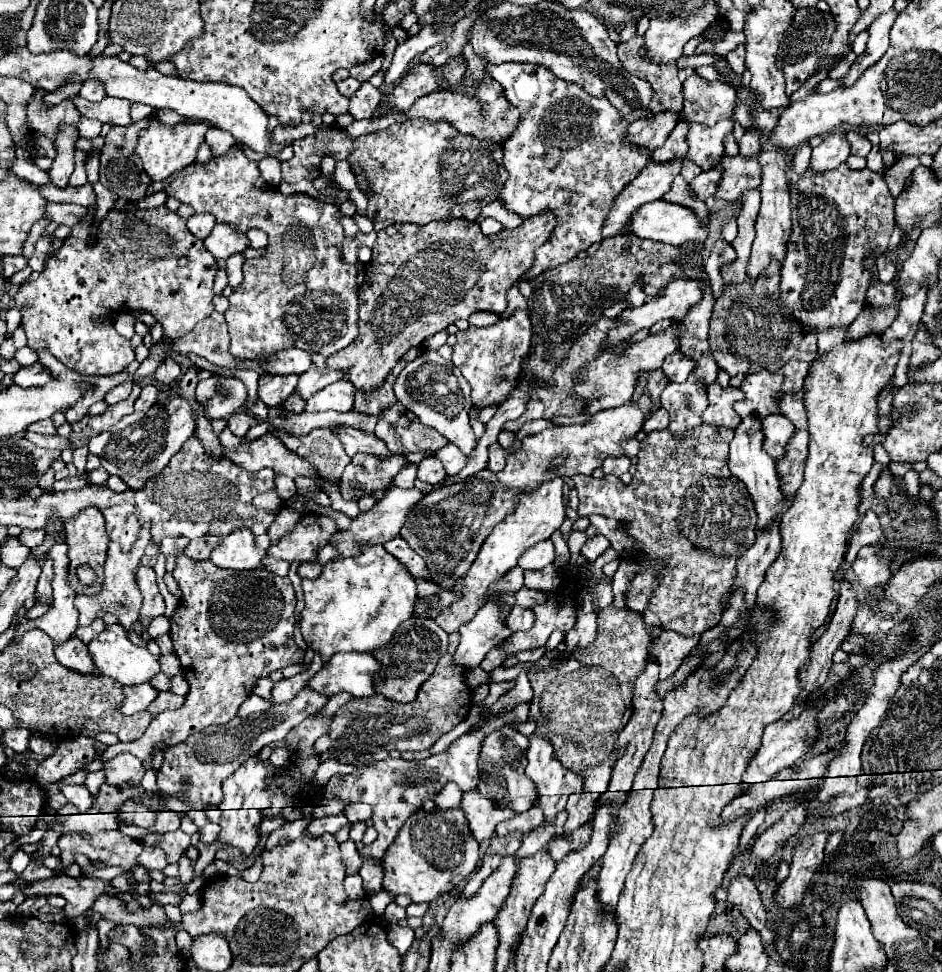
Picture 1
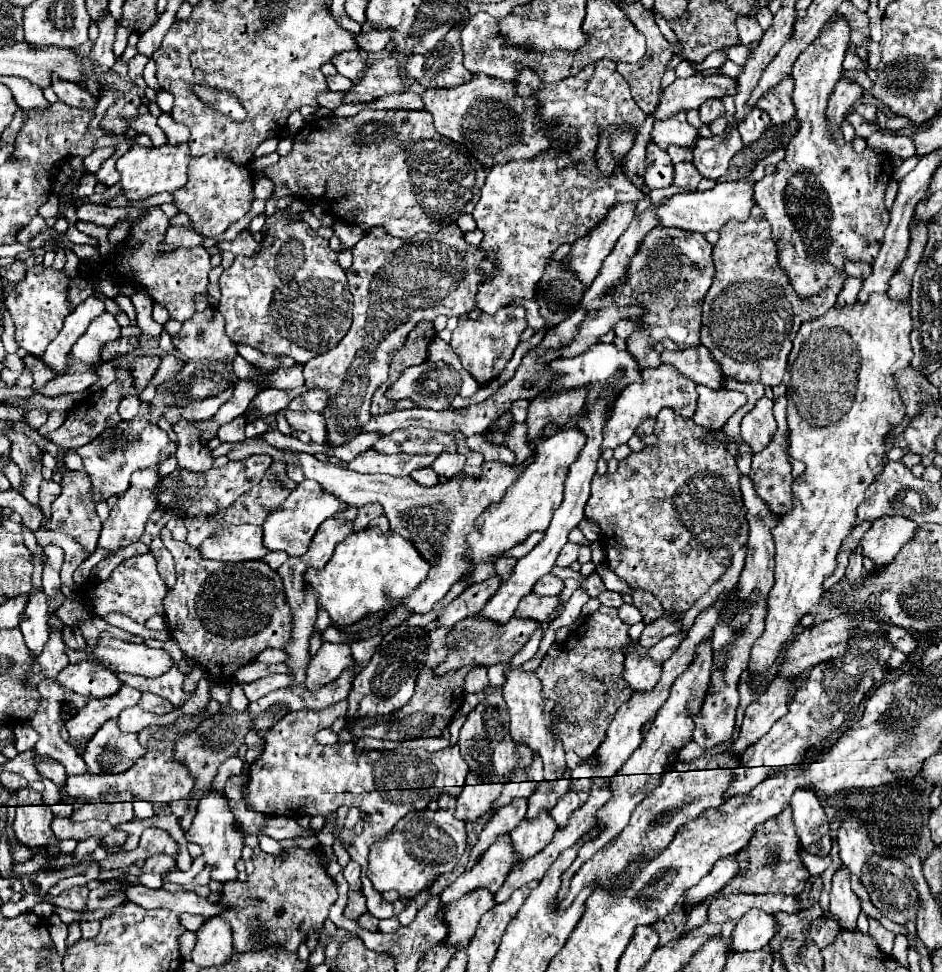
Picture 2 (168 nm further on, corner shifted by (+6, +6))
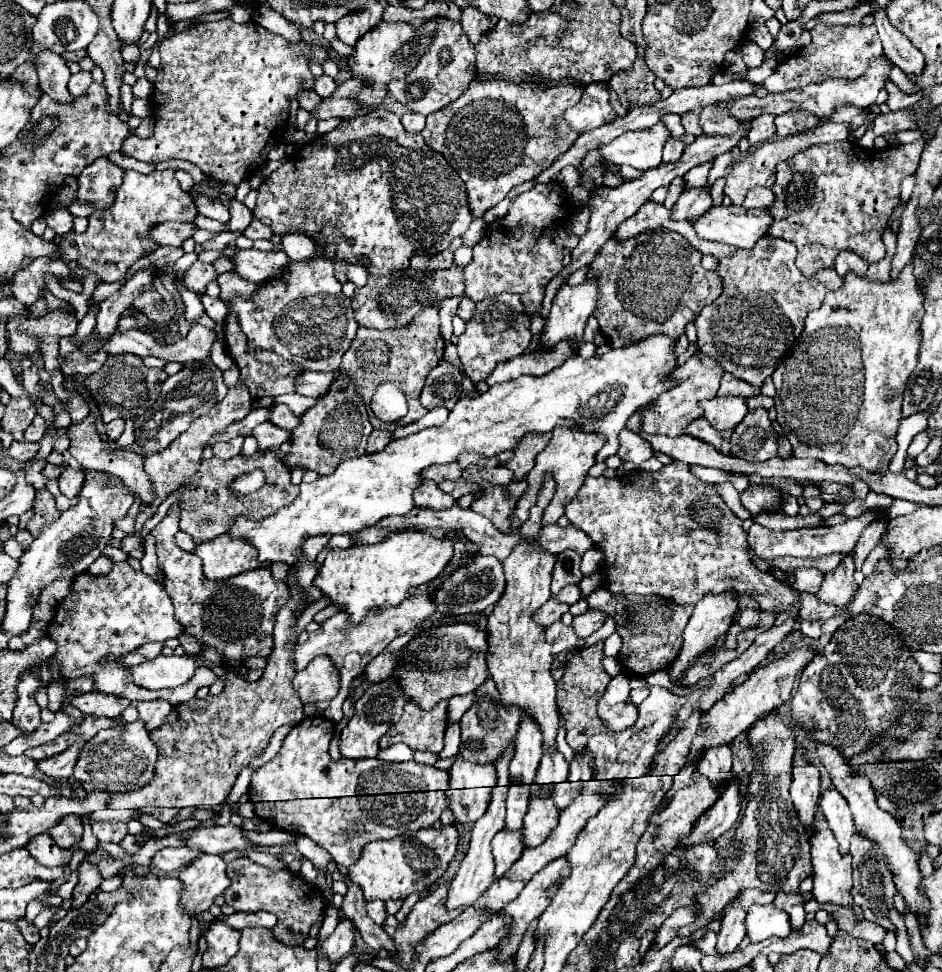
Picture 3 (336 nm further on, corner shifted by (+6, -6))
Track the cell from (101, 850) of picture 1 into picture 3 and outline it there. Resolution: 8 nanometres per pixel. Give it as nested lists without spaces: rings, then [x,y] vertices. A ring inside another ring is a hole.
[[[69,815],[59,825],[49,829],[49,835],[61,849],[69,849],[81,841],[81,817]]]

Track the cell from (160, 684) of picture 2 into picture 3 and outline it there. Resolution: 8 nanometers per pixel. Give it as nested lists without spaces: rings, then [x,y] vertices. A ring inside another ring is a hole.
[[[125,561],[115,563],[111,573],[93,577],[89,573],[77,575],[73,581],[71,593],[57,605],[55,619],[47,629],[49,637],[57,641],[59,649],[55,659],[61,663],[63,679],[73,679],[81,675],[95,677],[95,689],[125,697],[129,701],[151,701],[151,699],[167,699],[177,705],[181,701],[189,701],[195,697],[195,691],[203,685],[213,685],[217,675],[211,669],[199,669],[193,679],[172,689],[150,691],[141,689],[129,679],[125,667],[117,667],[111,659],[123,655],[131,649],[137,649],[145,643],[163,641],[169,637],[179,637],[183,633],[181,625],[173,619],[173,601],[167,595],[165,587],[153,581],[143,571],[133,571]],[[103,657],[109,659],[107,665],[101,665]]]

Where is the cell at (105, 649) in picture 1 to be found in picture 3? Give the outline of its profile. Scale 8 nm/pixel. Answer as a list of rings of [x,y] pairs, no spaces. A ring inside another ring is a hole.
[[[159,655],[151,661],[139,663],[129,667],[129,675],[133,677],[133,681],[139,687],[145,689],[165,689],[165,687],[179,687],[185,681],[189,681],[193,677],[193,671],[197,667],[201,667],[201,655],[199,657],[191,657],[191,655]]]

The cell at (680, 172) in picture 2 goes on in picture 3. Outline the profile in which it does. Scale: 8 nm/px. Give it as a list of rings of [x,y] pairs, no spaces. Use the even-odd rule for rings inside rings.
[[[703,163],[701,167],[693,167],[691,171],[687,171],[687,173],[683,175],[685,189],[697,189],[697,187],[705,187],[705,183],[707,183],[707,175],[709,175],[711,165],[713,165],[713,163]]]

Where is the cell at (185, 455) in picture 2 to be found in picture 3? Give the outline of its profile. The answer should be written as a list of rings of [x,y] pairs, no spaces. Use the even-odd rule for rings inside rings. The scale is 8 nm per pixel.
[[[175,503],[169,507],[165,519],[153,529],[159,567],[165,573],[165,589],[173,599],[177,623],[203,647],[215,647],[227,667],[243,665],[249,657],[267,657],[273,649],[275,615],[285,599],[289,599],[289,587],[285,587],[283,581],[275,581],[271,571],[265,567],[245,571],[245,575],[235,575],[225,581],[205,579],[201,559],[197,559],[195,553],[187,553],[175,545],[179,515],[181,507]]]

